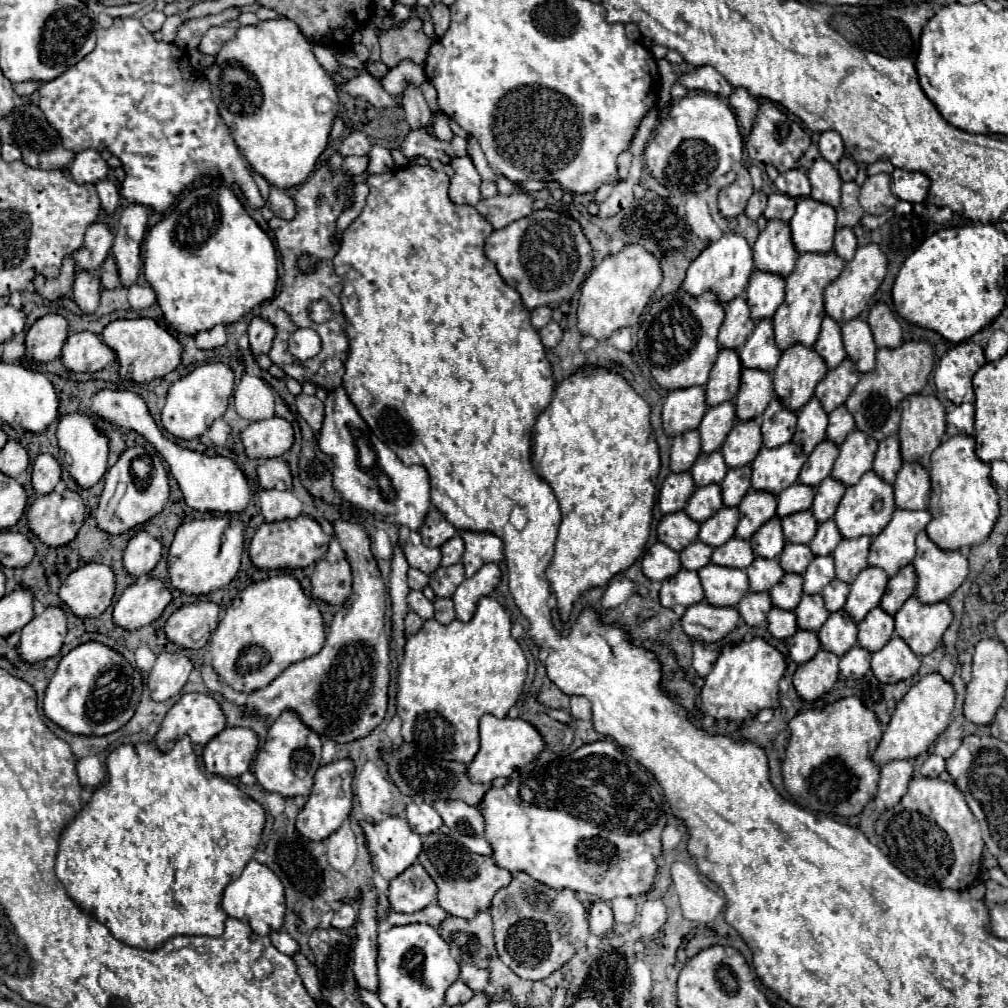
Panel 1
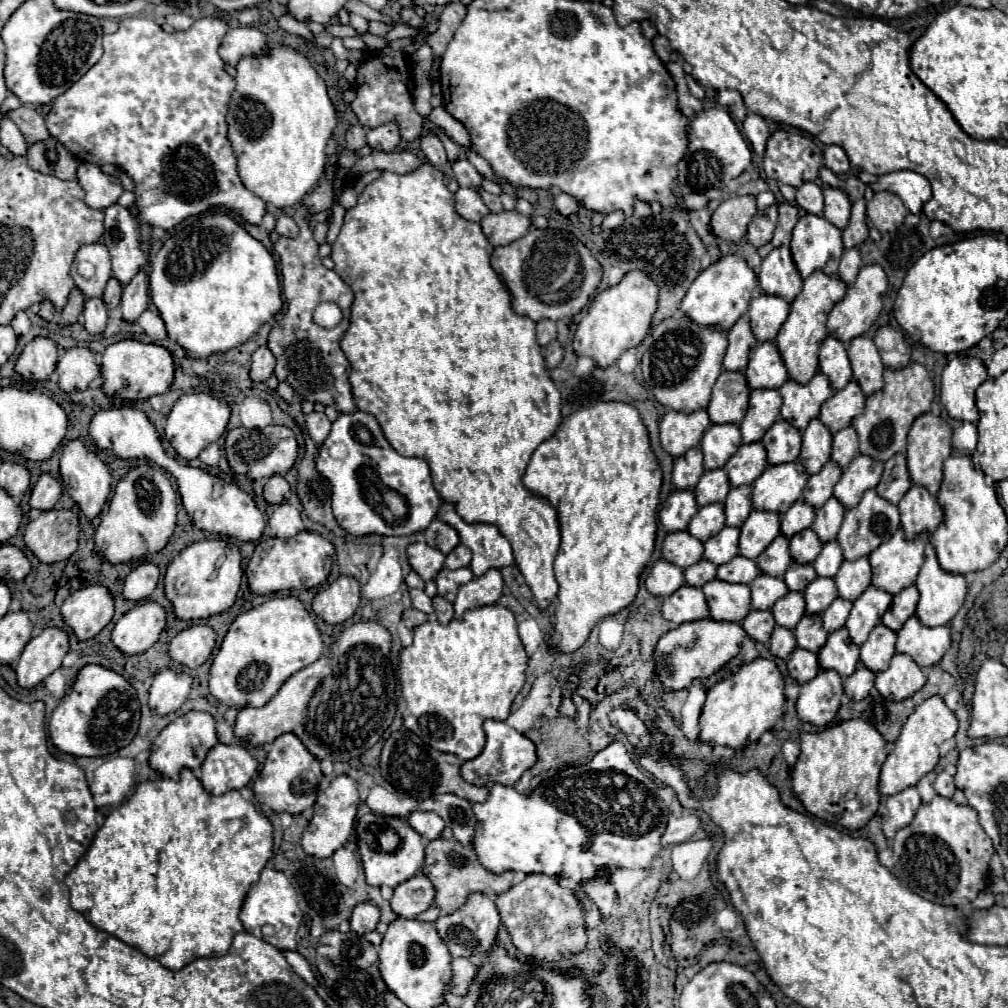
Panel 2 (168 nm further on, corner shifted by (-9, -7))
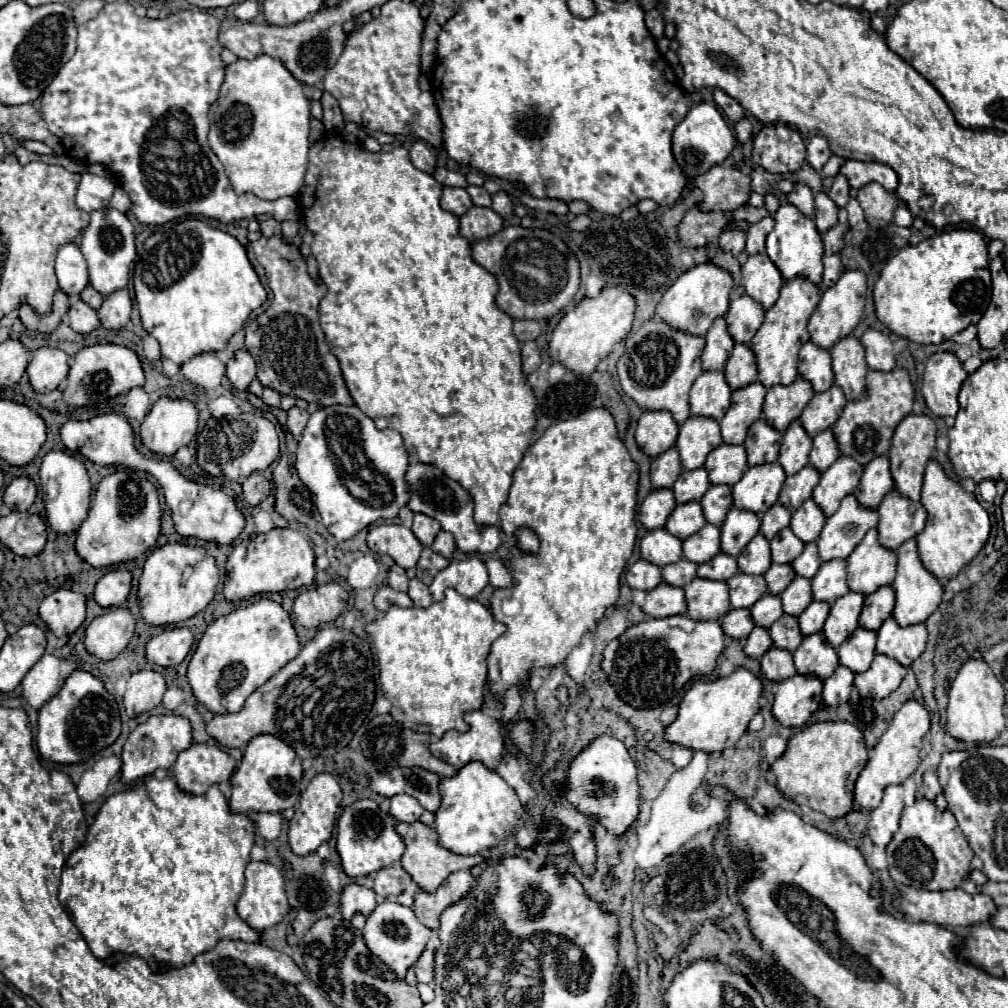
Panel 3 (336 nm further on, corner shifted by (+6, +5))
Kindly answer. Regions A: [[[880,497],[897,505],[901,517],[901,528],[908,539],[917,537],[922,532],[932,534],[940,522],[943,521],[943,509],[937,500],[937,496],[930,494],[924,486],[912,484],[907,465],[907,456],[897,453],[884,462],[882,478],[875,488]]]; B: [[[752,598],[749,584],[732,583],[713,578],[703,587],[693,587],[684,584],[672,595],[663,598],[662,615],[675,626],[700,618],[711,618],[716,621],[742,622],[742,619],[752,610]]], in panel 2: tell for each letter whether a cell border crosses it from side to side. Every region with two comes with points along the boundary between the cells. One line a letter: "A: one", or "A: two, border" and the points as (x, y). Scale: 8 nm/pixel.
A: two, border (913, 484), (903, 494), (897, 504)
B: two, border (701, 588), (707, 603), (711, 617)

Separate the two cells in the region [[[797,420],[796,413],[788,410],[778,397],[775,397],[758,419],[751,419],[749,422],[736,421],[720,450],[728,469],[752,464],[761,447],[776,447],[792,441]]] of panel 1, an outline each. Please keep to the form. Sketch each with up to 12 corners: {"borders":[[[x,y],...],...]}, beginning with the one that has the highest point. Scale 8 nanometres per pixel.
{"borders":[[[772,398],[758,417],[764,447],[794,438],[797,415]],[[758,419],[736,421],[720,451],[728,469],[752,464],[764,445]]]}

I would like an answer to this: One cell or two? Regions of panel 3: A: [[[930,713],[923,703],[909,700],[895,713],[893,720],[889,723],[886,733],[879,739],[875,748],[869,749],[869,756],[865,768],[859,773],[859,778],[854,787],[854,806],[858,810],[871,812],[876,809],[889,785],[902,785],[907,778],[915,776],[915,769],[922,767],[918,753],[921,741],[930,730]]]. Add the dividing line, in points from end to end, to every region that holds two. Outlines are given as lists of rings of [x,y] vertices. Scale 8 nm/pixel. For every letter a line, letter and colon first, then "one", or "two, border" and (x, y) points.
A: one

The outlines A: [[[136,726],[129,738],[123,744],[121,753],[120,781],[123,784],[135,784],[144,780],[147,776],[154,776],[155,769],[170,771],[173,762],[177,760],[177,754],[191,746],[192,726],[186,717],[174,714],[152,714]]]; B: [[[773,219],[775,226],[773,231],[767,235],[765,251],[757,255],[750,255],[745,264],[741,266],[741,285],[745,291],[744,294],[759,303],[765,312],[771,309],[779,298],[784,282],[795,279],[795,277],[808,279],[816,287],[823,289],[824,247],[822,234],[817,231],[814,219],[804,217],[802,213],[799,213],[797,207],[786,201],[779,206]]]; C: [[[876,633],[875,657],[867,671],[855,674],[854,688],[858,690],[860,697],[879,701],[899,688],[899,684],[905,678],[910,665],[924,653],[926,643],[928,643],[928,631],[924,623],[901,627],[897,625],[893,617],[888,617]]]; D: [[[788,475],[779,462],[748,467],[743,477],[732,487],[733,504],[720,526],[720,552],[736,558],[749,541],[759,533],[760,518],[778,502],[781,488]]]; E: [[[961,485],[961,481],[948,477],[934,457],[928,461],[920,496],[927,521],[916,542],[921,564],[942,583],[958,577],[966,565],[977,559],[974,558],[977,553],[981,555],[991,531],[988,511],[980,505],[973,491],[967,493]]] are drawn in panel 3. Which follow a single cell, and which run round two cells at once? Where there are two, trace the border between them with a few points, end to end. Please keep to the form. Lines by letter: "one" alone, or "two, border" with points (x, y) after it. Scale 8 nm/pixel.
A: one
B: two, border (764, 251), (774, 266), (784, 281)
C: two, border (876, 654), (881, 653), (890, 656), (908, 669)
D: two, border (732, 506), (742, 510), (749, 510), (758, 517)
E: one

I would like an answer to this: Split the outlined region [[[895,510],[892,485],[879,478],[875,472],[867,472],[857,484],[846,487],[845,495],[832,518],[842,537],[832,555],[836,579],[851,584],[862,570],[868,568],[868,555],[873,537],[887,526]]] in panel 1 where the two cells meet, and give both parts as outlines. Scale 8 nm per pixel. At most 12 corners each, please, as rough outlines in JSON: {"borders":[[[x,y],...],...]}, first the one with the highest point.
{"borders":[[[869,471],[832,518],[842,538],[877,536],[895,512],[892,485]],[[873,537],[842,538],[836,579],[851,584],[868,568]]]}

